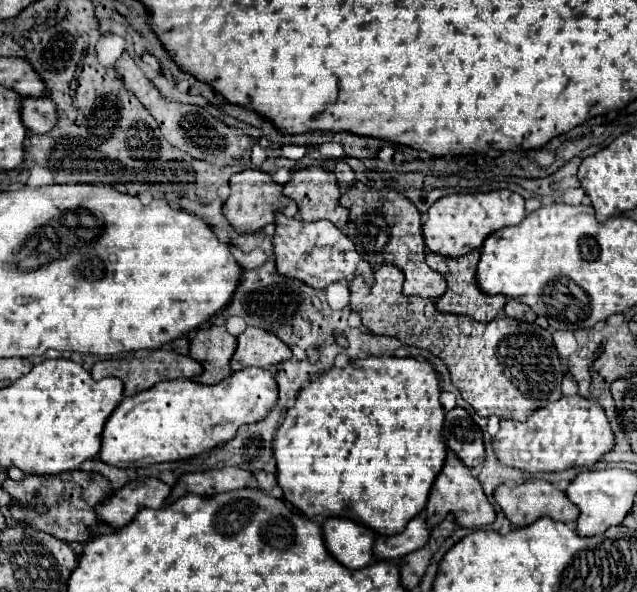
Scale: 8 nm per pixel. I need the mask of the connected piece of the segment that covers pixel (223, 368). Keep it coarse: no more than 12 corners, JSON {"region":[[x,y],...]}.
{"region":[[224,325],[198,329],[190,355],[214,385],[232,375],[236,337]]}

